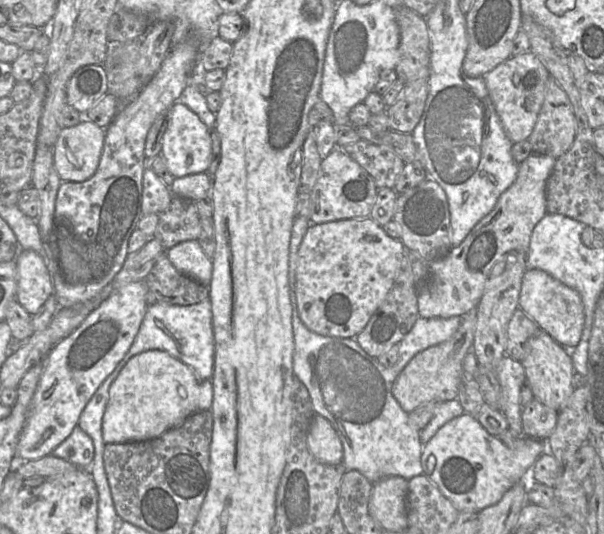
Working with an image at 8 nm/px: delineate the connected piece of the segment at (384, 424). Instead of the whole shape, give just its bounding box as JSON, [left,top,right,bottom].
[289,217,465,483]

